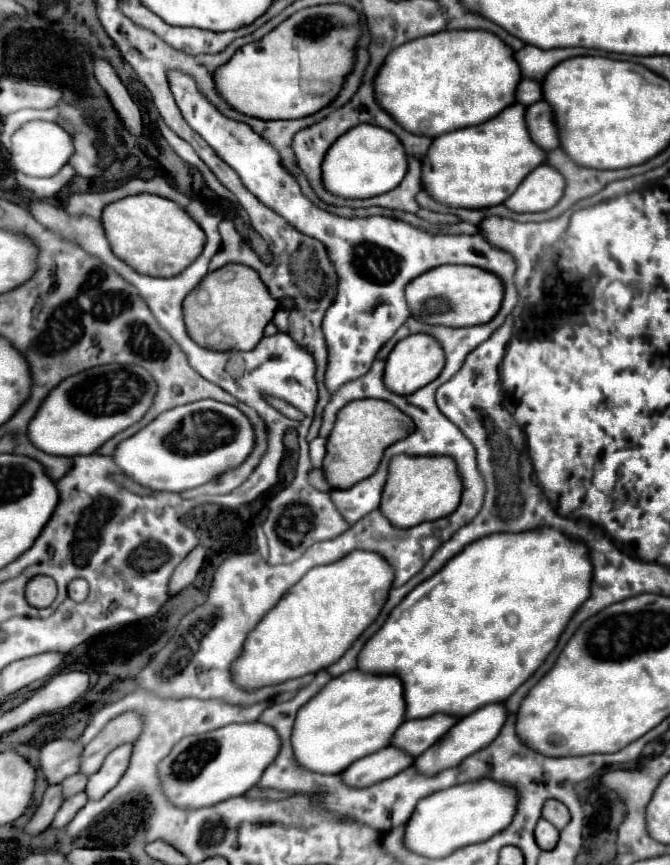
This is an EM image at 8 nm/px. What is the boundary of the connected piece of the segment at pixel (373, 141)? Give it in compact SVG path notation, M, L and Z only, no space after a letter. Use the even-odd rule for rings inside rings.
M358 124L342 134L326 152L322 178L326 188L342 198L372 198L394 190L408 172L408 154L390 130L374 124Z

